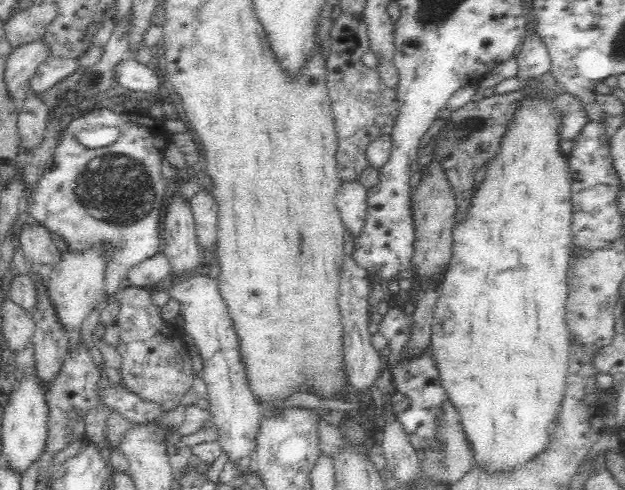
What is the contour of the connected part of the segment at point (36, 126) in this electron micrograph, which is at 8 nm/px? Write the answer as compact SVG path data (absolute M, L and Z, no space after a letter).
M31 92L27 96L18 110L17 122L23 148L35 147L41 141L50 109L43 95Z

